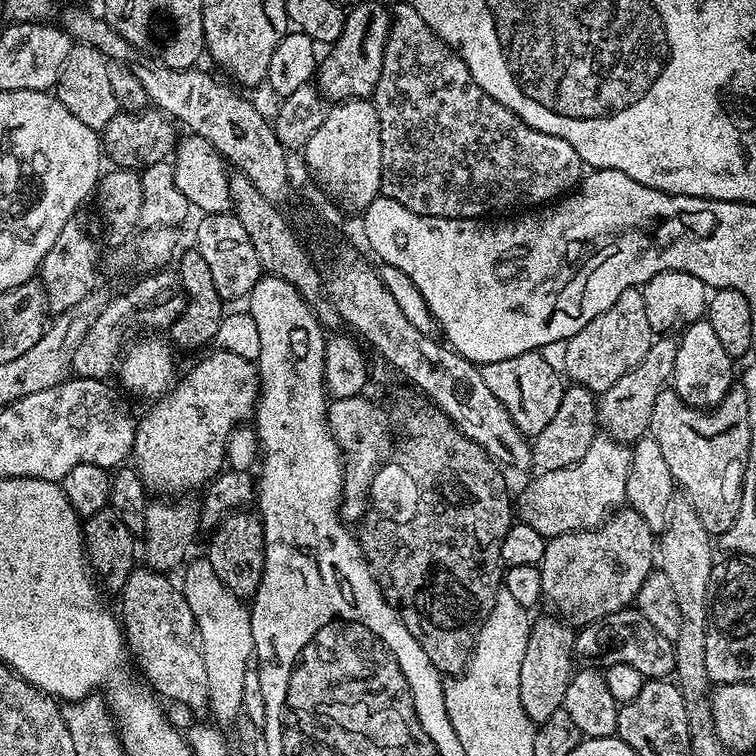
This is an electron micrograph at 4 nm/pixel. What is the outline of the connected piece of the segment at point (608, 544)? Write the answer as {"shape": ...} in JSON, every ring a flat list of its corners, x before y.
{"shape":[[627,506,609,515,599,528,551,537,538,565,544,600,552,603,551,611,557,617,572,626,606,618,606,614,614,614,635,601,642,582,654,571,657,548,657,537,642,522,642,514]]}

